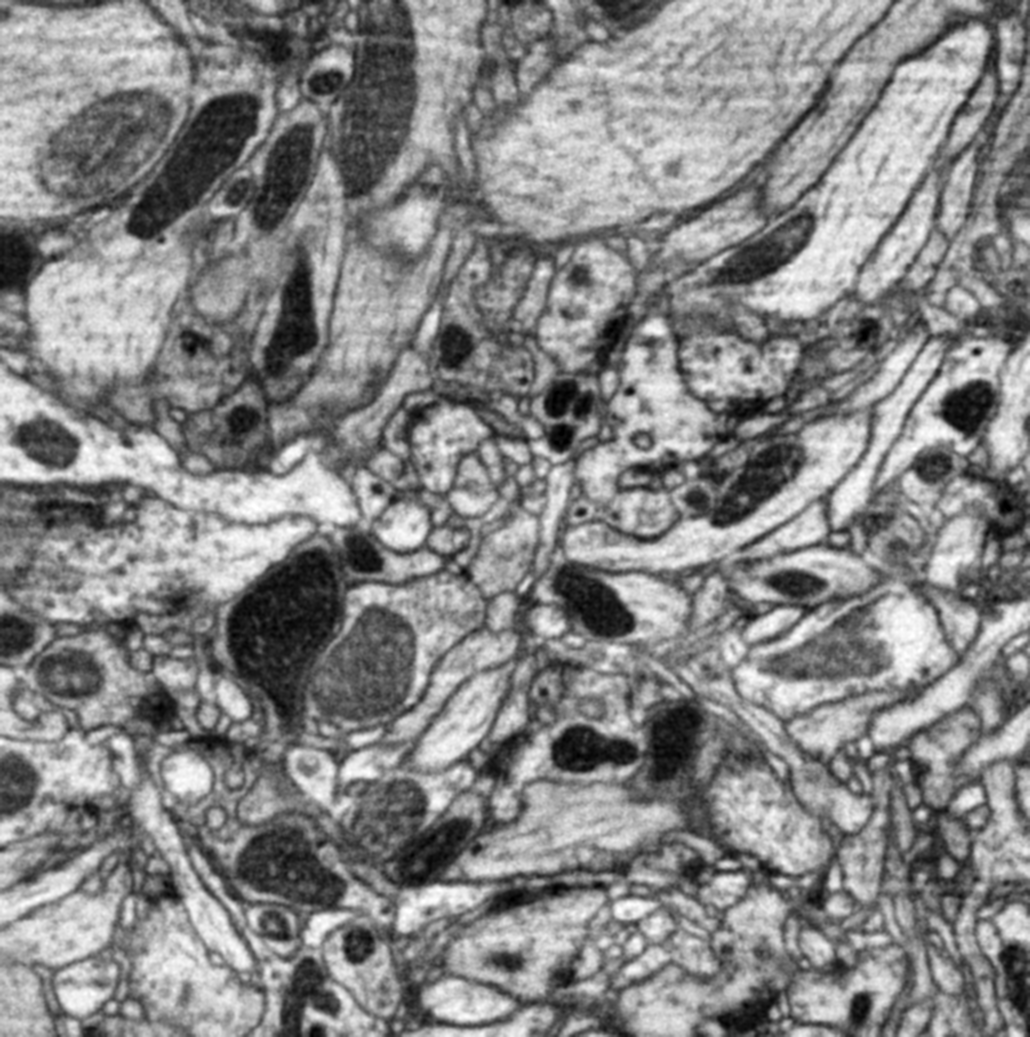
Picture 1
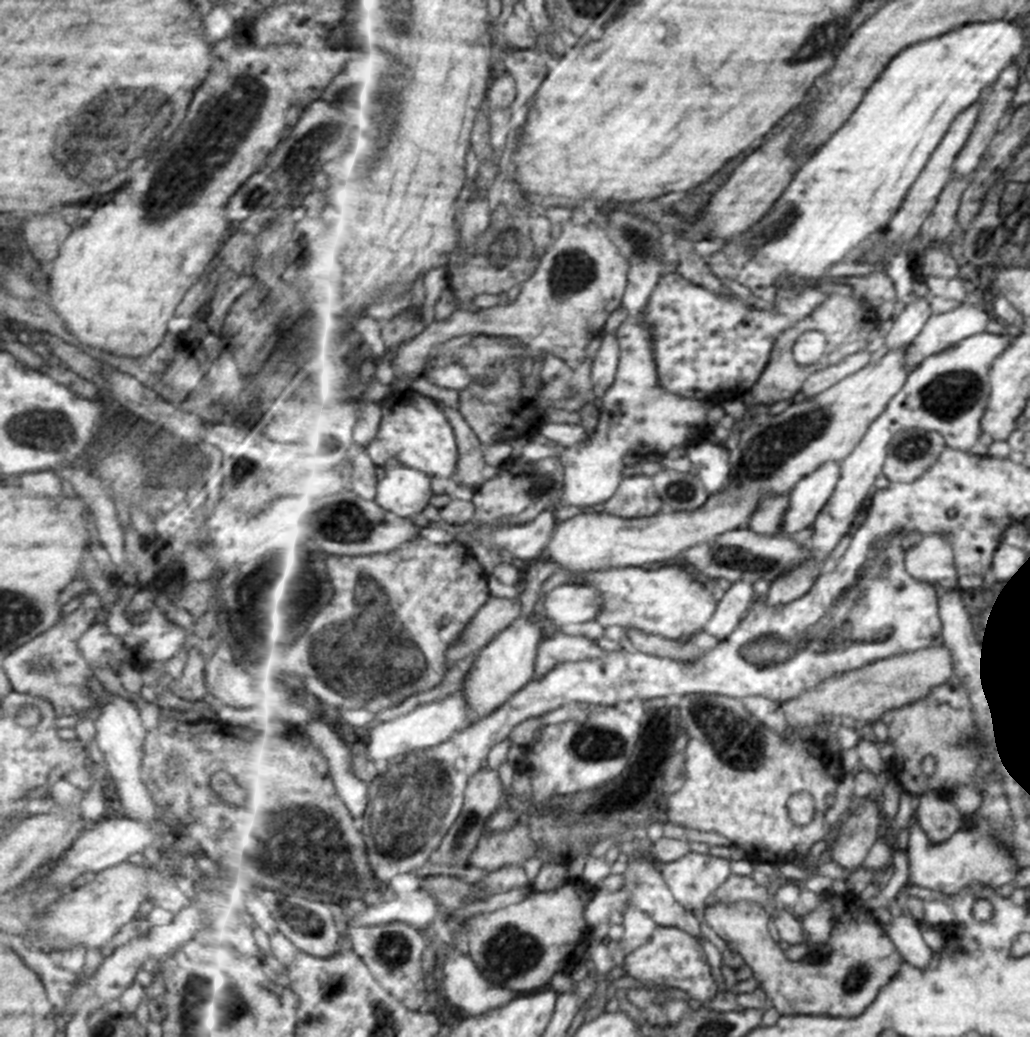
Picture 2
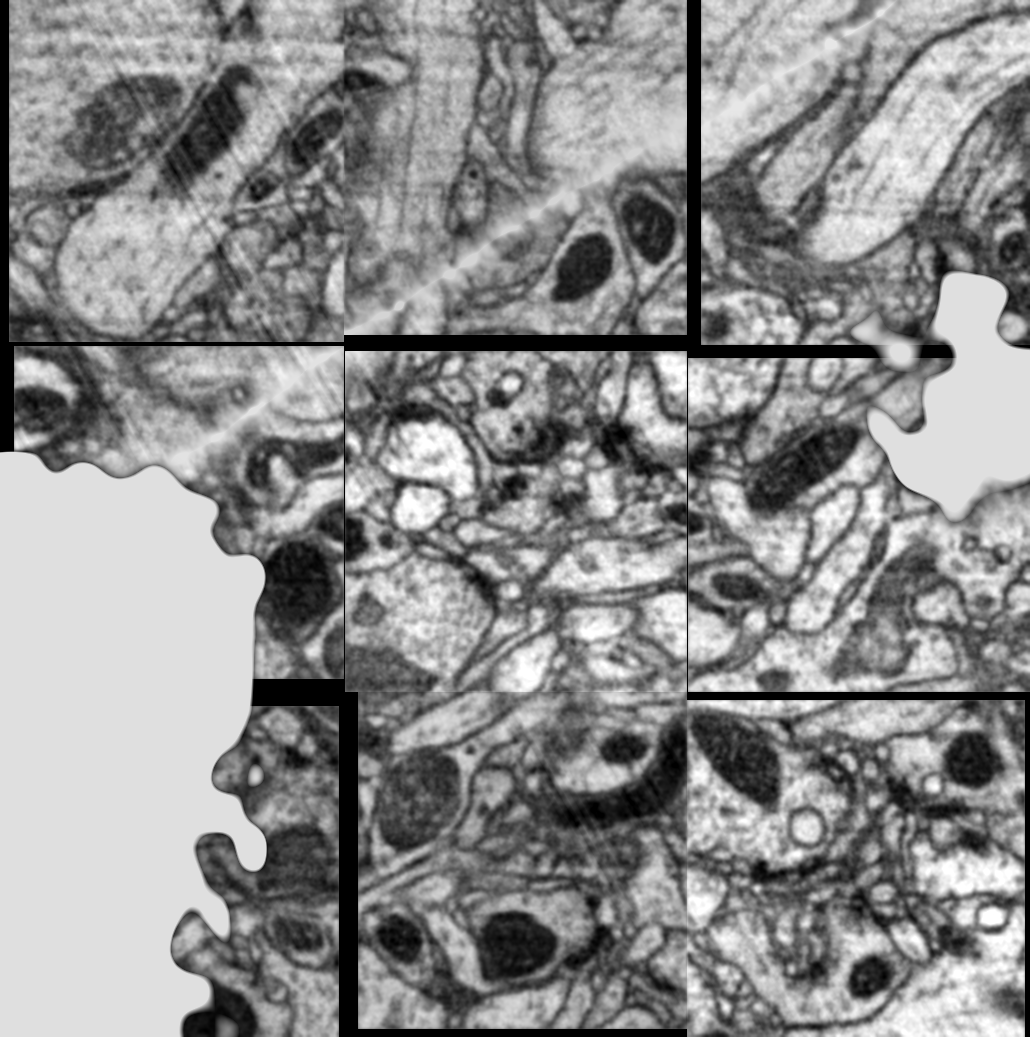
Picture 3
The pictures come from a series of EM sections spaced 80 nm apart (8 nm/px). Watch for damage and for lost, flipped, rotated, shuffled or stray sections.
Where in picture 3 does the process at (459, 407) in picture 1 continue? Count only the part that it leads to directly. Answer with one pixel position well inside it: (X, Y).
(422, 447)

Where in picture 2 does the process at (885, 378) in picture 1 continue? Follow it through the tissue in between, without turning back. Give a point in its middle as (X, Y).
(905, 327)

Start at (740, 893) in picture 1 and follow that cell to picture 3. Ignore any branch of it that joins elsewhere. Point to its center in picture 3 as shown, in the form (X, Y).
(690, 900)

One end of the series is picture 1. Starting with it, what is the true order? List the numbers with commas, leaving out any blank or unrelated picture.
1, 2, 3

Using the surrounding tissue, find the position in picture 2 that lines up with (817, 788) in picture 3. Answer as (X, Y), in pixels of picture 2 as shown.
(811, 767)

